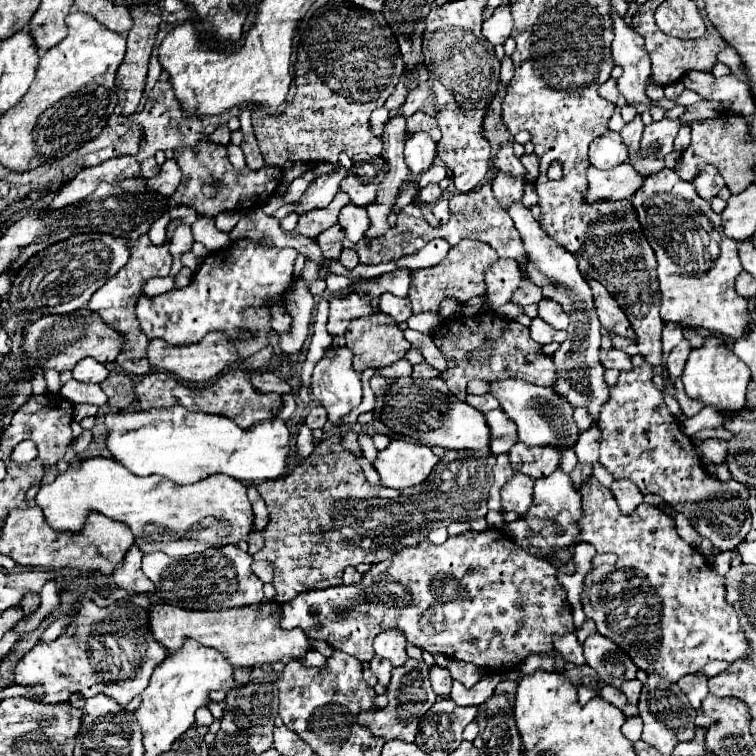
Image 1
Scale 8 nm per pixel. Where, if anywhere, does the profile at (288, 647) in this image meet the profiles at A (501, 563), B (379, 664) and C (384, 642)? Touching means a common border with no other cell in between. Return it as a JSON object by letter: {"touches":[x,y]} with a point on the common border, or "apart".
{"A":{"touches":[292,628]},"B":"apart","C":"apart"}

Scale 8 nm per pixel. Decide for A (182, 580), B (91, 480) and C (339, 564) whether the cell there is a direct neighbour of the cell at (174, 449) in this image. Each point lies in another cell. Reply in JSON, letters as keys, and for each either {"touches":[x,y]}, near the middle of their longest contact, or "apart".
{"A":"apart","B":{"touches":[171,479]},"C":{"touches":[269,479]}}

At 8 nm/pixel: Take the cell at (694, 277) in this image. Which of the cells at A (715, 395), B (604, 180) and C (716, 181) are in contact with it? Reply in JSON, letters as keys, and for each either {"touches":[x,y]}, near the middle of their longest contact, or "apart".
{"A":{"touches":[716,335]},"B":{"touches":[638,188]},"C":{"touches":[698,193]}}

